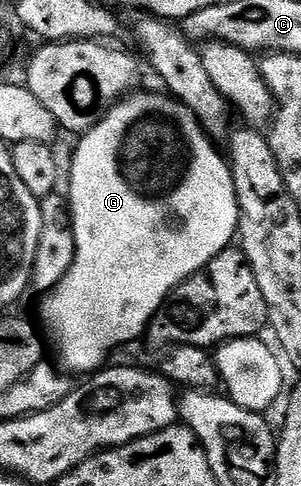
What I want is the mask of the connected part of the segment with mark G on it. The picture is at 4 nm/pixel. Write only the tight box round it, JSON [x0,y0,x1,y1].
[40,91,240,374]

